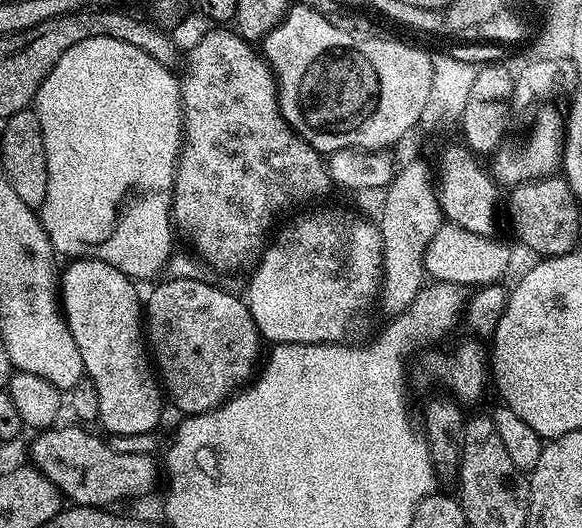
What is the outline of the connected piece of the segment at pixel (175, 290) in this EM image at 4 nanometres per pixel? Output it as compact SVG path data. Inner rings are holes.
M168 278L151 296L145 299L145 339L149 344L149 355L157 368L158 378L165 388L168 400L183 411L184 416L200 415L230 399L236 390L242 388L256 374L261 359L259 343L261 336L255 328L253 317L246 302L202 279Z

